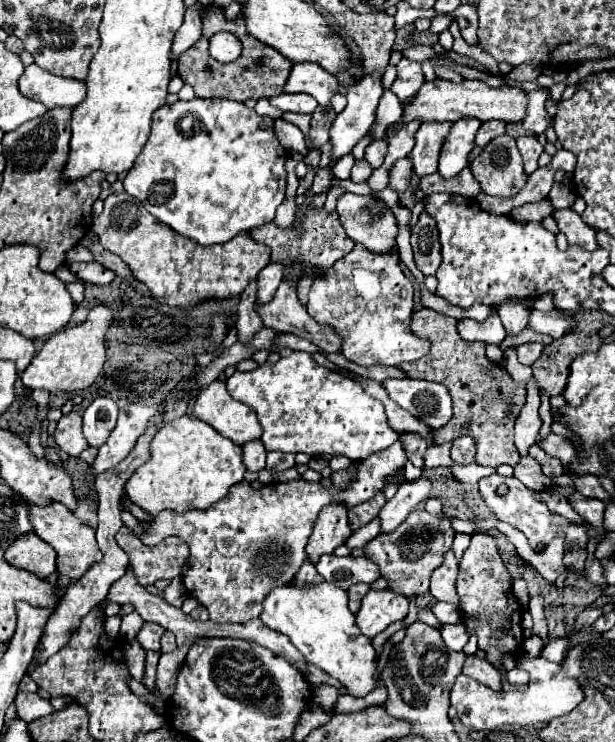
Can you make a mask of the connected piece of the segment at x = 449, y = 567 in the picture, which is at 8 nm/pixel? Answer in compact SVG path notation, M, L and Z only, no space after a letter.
M452 550L444 554L442 566L438 566L430 578L430 594L440 602L450 602L458 606L458 594L454 588L458 576L458 560Z

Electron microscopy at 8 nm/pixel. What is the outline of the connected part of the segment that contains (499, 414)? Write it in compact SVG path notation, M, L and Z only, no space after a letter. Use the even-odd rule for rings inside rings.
M430 308L418 310L414 314L414 322L410 324L410 328L414 334L428 338L432 342L432 348L418 362L404 362L400 364L400 368L408 372L408 378L424 378L424 380L442 382L448 386L452 404L454 404L454 416L444 428L434 430L434 440L438 444L444 444L462 434L468 434L468 436L474 436L478 442L476 464L492 466L492 468L500 464L516 466L516 462L520 460L520 454L514 448L514 420L526 402L526 386L514 384L508 372L504 372L498 364L486 358L484 342L462 340L456 326L458 326L456 318L450 318ZM466 422L470 422L470 428L468 432L462 432L462 426Z

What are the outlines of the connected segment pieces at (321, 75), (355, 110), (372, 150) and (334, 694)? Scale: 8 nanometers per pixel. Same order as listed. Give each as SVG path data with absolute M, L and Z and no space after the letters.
M296 62L290 70L290 78L286 80L284 92L286 94L304 92L314 96L318 104L326 106L330 104L332 94L338 92L338 80L320 66L314 66L310 62Z
M374 72L348 88L348 104L344 112L332 124L330 130L330 144L332 144L332 158L338 160L344 154L350 154L358 140L370 130L370 124L376 118L376 106L382 96L380 86L382 74Z
M376 140L376 142L372 142L372 144L366 148L364 160L370 162L372 168L378 168L378 166L382 166L382 162L384 162L386 150L388 150L388 142L386 142L386 140Z
M320 684L318 690L316 690L314 702L316 702L318 706L322 706L326 712L330 712L332 706L334 706L334 702L336 702L336 698L338 698L338 690L336 690L334 686L330 686L330 684Z

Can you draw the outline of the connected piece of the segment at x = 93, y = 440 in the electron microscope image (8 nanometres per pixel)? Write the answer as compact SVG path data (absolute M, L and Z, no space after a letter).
M100 396L94 402L90 402L90 406L84 410L84 426L82 426L90 446L98 448L106 442L106 438L114 430L116 416L118 416L118 406L112 398Z

